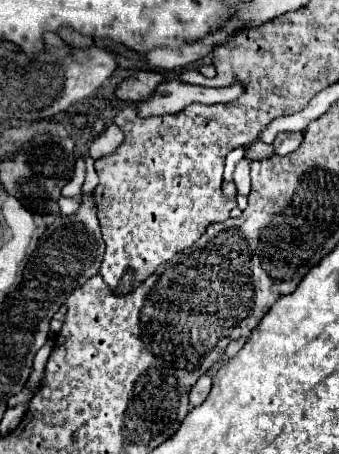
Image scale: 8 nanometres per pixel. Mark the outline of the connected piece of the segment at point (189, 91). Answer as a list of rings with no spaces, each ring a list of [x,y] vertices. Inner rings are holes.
[[[168,80],[164,86],[158,86],[156,94],[150,100],[138,102],[136,108],[146,118],[148,114],[162,116],[162,114],[176,114],[190,104],[218,104],[218,102],[232,102],[244,94],[244,84],[232,84],[224,88],[204,88],[186,84],[180,80]]]

